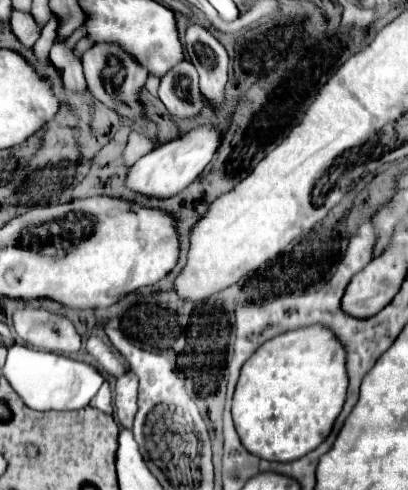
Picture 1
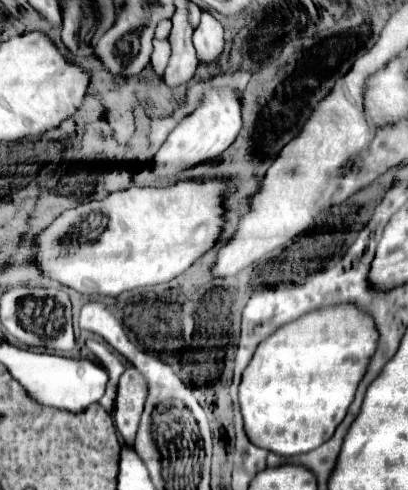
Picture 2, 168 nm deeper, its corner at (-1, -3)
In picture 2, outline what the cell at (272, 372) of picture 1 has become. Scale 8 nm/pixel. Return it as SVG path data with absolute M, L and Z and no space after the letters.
M338 305L312 311L302 319L282 325L276 333L264 339L258 345L240 383L240 409L248 439L256 447L272 451L280 457L308 453L326 443L326 439L334 435L354 399L358 381L368 367L370 355L374 353L376 339L378 333L372 317L358 311L356 305Z

